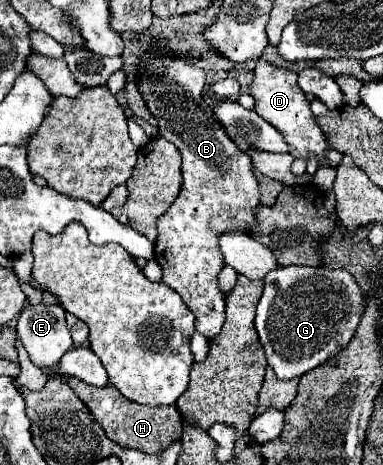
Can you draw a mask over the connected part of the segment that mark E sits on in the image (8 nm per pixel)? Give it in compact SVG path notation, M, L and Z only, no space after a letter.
M44 303L26 305L18 317L16 329L18 329L18 335L30 355L30 361L40 369L54 367L60 361L60 357L68 349L72 349L72 337L66 327L66 311L60 305L44 305Z

